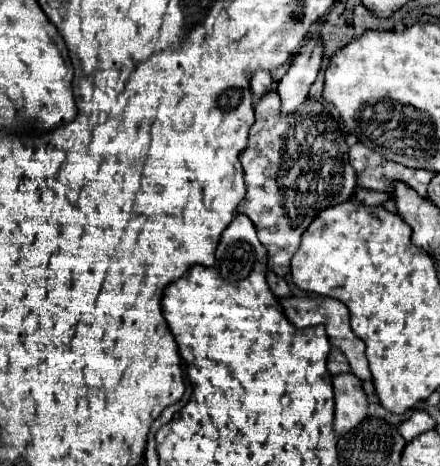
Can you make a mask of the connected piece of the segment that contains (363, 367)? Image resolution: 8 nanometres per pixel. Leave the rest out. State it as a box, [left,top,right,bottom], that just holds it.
[280,295,372,381]

